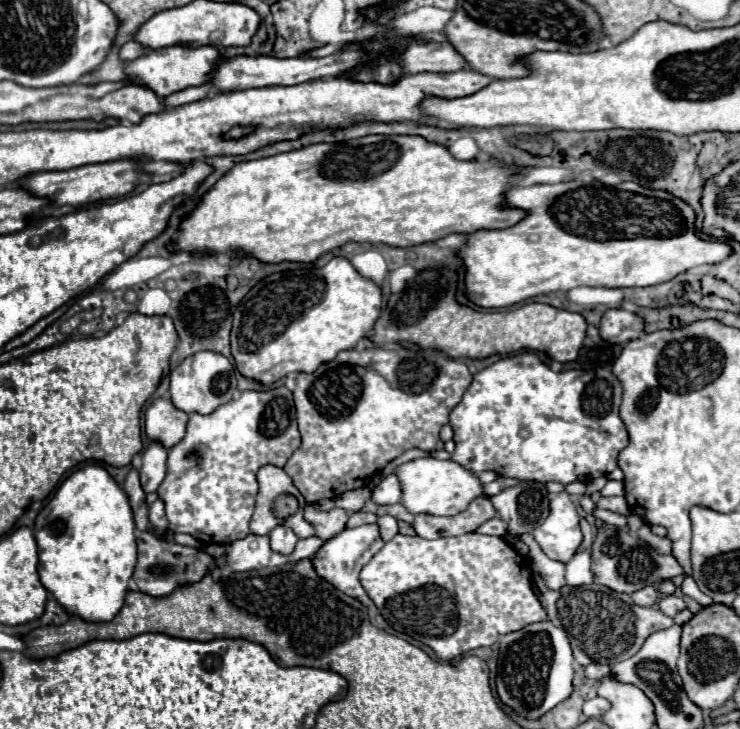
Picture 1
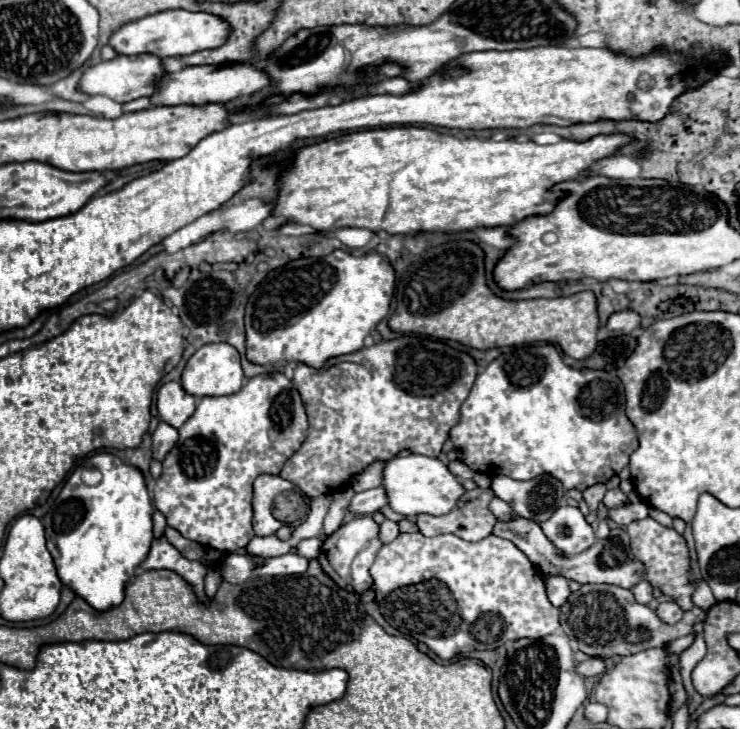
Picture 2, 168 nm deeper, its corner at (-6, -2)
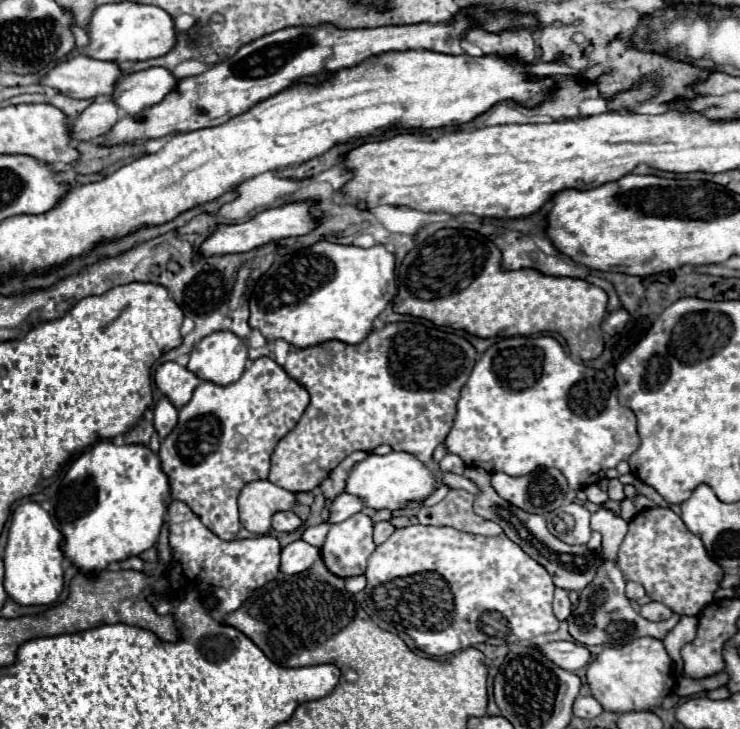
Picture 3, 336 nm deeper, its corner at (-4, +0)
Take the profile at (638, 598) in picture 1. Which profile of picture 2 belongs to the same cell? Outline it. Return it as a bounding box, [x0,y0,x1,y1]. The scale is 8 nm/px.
[632,580,652,604]

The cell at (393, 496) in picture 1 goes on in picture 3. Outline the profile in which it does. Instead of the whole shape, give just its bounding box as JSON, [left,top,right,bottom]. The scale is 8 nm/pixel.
[328,494,364,524]

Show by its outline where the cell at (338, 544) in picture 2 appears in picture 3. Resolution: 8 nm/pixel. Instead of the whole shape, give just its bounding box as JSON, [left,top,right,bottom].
[322,512,374,578]

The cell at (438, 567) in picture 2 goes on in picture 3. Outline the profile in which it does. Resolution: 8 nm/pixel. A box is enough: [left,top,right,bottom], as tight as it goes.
[366,524,560,656]

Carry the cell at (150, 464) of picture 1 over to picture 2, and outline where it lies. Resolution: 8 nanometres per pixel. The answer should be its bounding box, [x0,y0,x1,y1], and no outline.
[152,422,178,462]

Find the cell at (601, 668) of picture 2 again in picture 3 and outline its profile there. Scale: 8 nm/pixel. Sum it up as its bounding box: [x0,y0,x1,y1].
[530,640,590,670]

